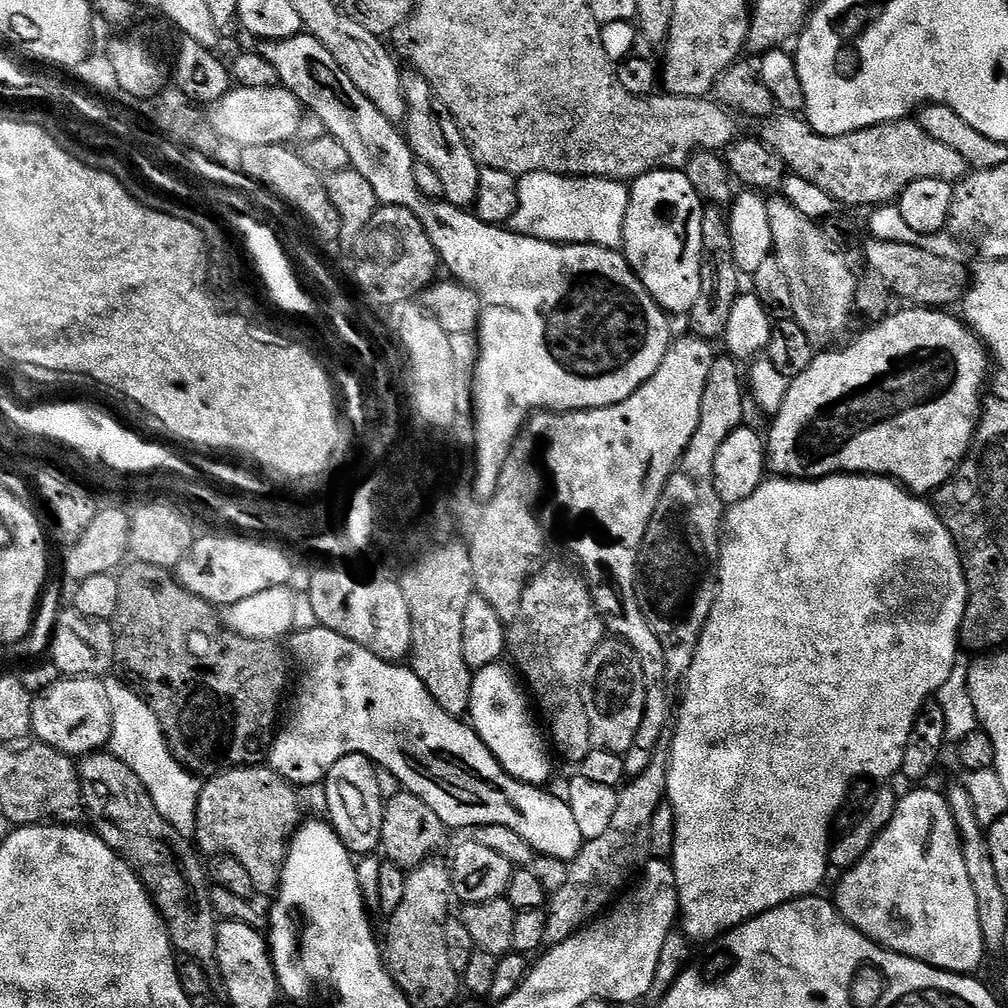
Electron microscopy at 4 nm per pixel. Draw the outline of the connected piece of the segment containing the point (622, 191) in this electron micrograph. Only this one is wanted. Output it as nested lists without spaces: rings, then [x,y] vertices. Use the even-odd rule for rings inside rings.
[[[531,172],[519,177],[520,201],[518,210],[514,210],[510,221],[511,231],[523,236],[533,236],[539,240],[552,240],[556,244],[597,244],[603,248],[623,249],[624,246],[624,223],[626,222],[626,210],[628,209],[628,193],[630,191],[627,183],[618,180],[605,180],[603,176],[563,176],[557,172]]]

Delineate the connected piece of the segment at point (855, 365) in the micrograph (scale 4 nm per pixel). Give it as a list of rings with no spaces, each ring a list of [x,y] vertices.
[[[908,306],[905,312],[893,311],[883,320],[873,323],[869,332],[864,332],[860,340],[853,342],[849,348],[840,348],[837,352],[824,352],[813,355],[812,365],[802,374],[791,377],[788,393],[782,406],[774,413],[776,420],[772,429],[766,432],[768,463],[771,471],[780,478],[799,478],[802,480],[821,480],[823,476],[839,476],[841,474],[871,474],[873,476],[891,476],[903,484],[909,491],[917,494],[935,493],[956,472],[956,467],[968,457],[972,449],[972,439],[976,436],[976,427],[980,424],[980,413],[984,396],[984,383],[988,380],[989,349],[984,340],[963,319],[947,316],[944,310]]]

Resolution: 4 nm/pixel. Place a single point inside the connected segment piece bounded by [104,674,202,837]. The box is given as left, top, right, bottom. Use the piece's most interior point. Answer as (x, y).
(137, 738)

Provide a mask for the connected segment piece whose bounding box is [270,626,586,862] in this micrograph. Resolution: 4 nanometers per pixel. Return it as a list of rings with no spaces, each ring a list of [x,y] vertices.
[[[323,626],[293,631],[291,640],[291,659],[295,667],[296,664],[300,667],[300,689],[296,692],[288,721],[286,716],[272,742],[270,767],[279,776],[297,786],[319,785],[334,762],[357,752],[372,757],[385,773],[393,772],[400,786],[422,798],[449,829],[475,830],[482,824],[506,826],[522,837],[533,853],[569,862],[584,848],[582,826],[578,826],[578,818],[574,818],[574,810],[570,810],[567,799],[560,797],[559,800],[544,792],[548,790],[543,787],[523,784],[512,777],[497,762],[471,723],[444,710],[411,667],[383,660],[366,646]]]

